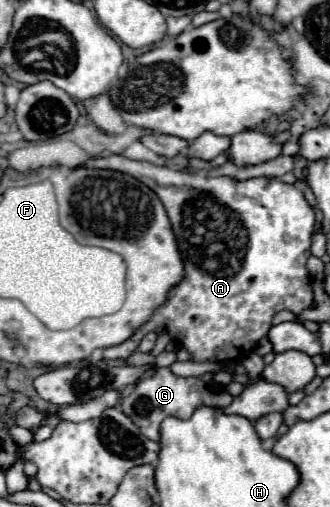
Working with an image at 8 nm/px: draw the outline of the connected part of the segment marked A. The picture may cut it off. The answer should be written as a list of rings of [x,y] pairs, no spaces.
[[[122,154],[90,158],[80,166],[124,172],[138,178],[148,188],[152,188],[168,212],[186,270],[184,280],[172,288],[166,304],[154,312],[154,318],[148,324],[136,330],[136,334],[126,342],[104,350],[106,360],[126,360],[138,348],[140,340],[148,332],[156,330],[166,330],[168,334],[172,334],[172,338],[178,340],[180,346],[190,350],[194,360],[198,362],[242,360],[246,354],[254,350],[258,340],[266,336],[276,312],[280,310],[302,312],[312,304],[314,294],[312,294],[310,274],[306,270],[306,260],[310,256],[314,210],[306,202],[304,192],[294,184],[286,184],[276,178],[252,178],[252,180],[234,180],[228,176],[212,178],[202,172],[184,172],[184,170],[174,170],[170,166],[130,160]]]

